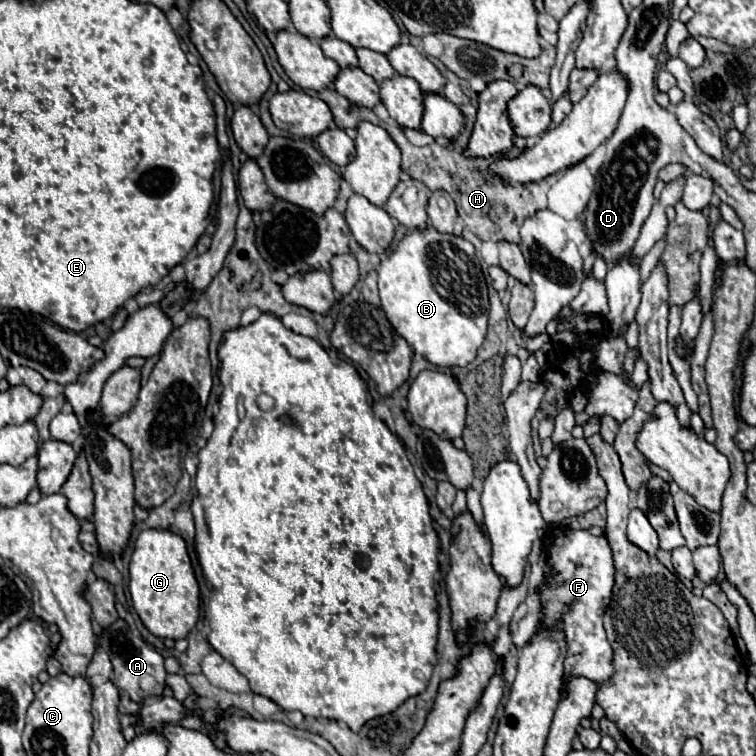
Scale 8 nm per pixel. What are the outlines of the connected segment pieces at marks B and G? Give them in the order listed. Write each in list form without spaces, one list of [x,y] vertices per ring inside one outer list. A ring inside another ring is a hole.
[[[433,226],[413,230],[397,244],[395,252],[385,262],[381,262],[377,274],[381,310],[385,312],[395,332],[409,342],[413,352],[421,354],[431,364],[441,368],[467,366],[475,360],[477,350],[481,348],[487,334],[489,294],[485,276],[481,272],[481,264],[475,256],[475,248],[471,242],[453,234],[441,234]]]
[[[143,530],[131,558],[131,598],[141,622],[159,638],[185,638],[199,620],[199,586],[185,540],[171,530]]]

